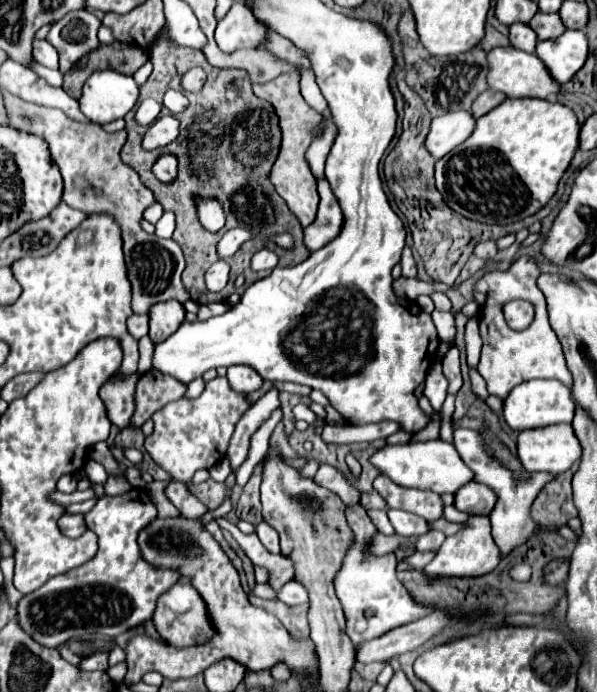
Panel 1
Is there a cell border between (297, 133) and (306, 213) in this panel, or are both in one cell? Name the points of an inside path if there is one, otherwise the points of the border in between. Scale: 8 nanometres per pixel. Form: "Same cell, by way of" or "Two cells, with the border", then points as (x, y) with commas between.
Same cell, by way of (293, 173)

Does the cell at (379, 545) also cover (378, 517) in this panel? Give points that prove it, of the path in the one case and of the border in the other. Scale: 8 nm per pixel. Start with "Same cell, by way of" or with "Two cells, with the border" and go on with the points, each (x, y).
Two cells, with the border (377, 532), (380, 532), (386, 536), (392, 536), (397, 534)

